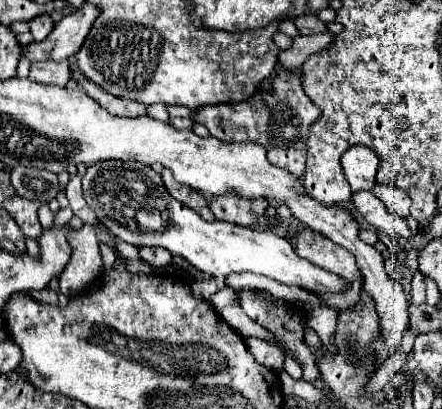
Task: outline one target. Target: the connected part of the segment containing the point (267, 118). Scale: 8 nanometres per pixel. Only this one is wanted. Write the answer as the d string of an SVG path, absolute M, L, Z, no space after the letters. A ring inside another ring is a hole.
M280 72L274 80L272 92L258 92L252 98L236 104L204 106L198 110L194 120L204 124L218 140L248 140L264 146L272 164L286 168L294 176L302 176L306 168L308 132L320 116L320 108L314 106L302 92L298 72Z

